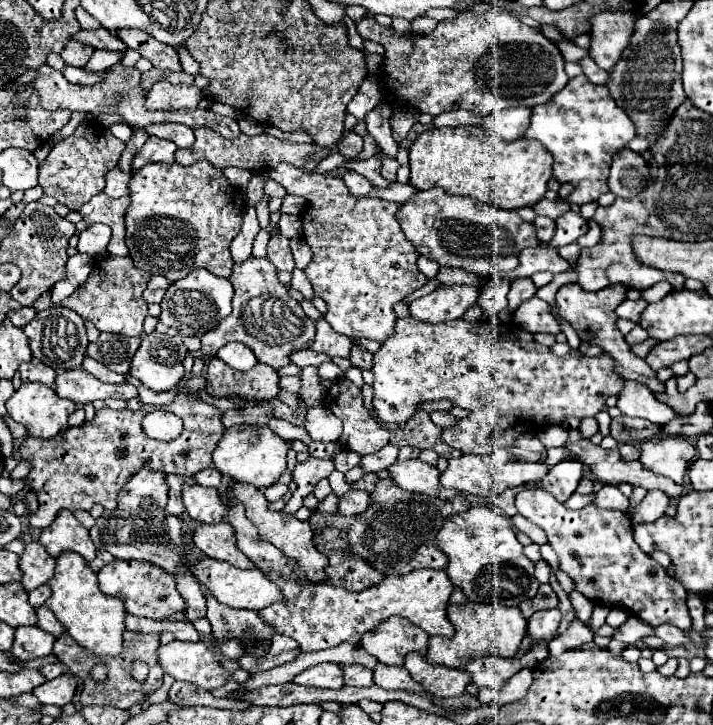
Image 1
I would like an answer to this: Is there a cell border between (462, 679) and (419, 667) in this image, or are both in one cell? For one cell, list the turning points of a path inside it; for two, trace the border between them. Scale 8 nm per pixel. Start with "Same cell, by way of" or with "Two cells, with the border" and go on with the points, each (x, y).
Same cell, by way of (436, 673)

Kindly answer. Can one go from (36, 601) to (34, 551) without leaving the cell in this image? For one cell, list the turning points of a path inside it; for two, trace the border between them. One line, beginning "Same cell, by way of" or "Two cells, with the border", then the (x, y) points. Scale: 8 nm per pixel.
Two cells, with the border (28, 592), (31, 592), (33, 589), (36, 589), (41, 585), (48, 584)

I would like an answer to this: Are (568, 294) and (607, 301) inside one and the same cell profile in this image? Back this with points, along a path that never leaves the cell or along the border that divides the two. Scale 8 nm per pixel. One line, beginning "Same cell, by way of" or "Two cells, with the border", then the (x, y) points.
Same cell, by way of (593, 300)

